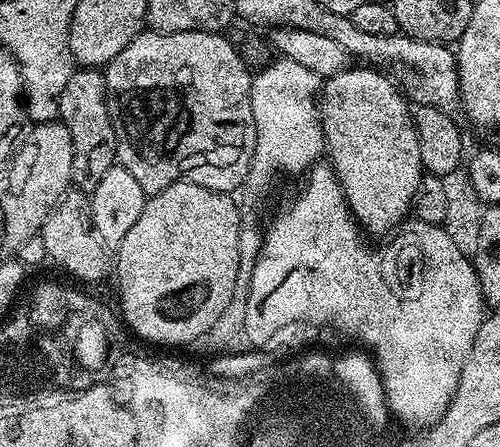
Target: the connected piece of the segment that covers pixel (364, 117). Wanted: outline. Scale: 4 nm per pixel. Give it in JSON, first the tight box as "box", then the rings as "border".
{"box":[319,68,423,236],"border":[[[350,68],[324,79],[319,91],[321,127],[325,133],[328,165],[337,173],[349,210],[356,218],[358,226],[369,236],[385,233],[388,235],[410,217],[413,197],[423,173],[417,123],[404,93],[380,69],[361,69],[365,70]]]}

